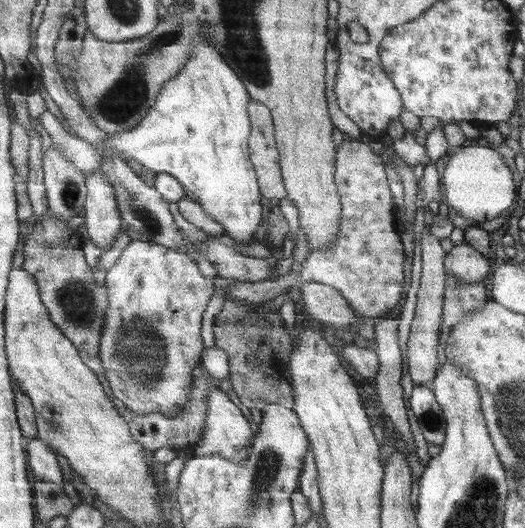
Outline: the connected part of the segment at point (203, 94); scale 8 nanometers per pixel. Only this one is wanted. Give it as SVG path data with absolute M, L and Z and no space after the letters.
M198 37L192 49L192 57L184 65L178 76L163 86L161 96L157 103L150 109L148 116L142 119L141 124L126 132L110 132L107 142L94 146L80 138L71 130L62 125L59 116L46 111L42 115L44 129L50 134L54 145L58 145L65 157L72 161L77 169L88 178L95 170L102 166L107 150L114 151L130 158L130 162L142 172L149 174L168 173L174 175L186 191L190 191L204 213L223 225L224 234L241 244L251 244L257 240L254 234L263 221L263 195L256 167L251 160L249 138L252 122L249 115L249 104L252 100L245 82L238 76L227 62L222 53L214 48L208 37Z

